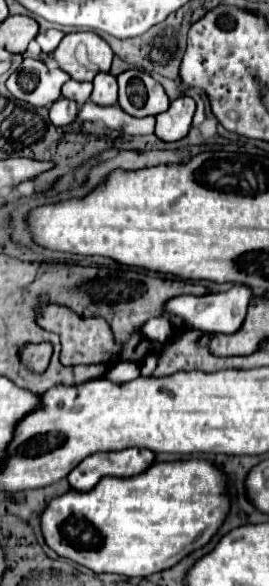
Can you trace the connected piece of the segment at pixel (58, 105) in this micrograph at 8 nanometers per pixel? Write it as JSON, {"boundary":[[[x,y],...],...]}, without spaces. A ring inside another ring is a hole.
{"boundary":[[[65,97],[57,99],[57,101],[53,103],[53,107],[49,109],[51,123],[57,125],[57,127],[65,127],[65,125],[73,123],[75,117],[77,117],[77,113],[79,113],[79,105],[77,105],[75,101],[65,99]]]}

